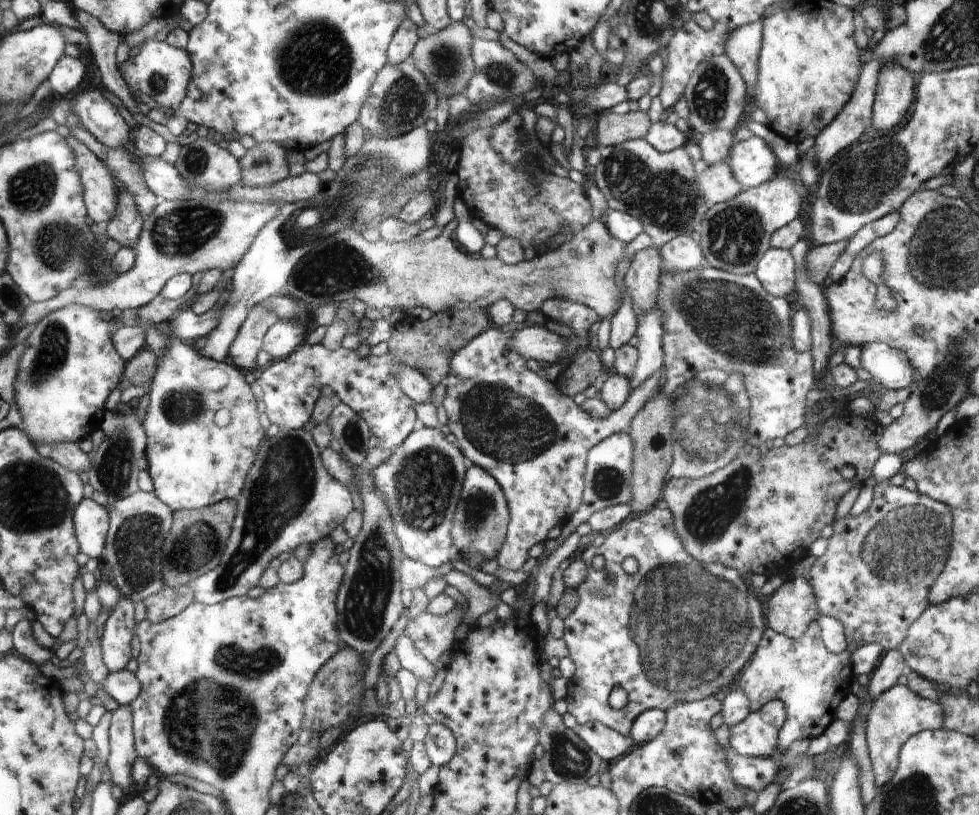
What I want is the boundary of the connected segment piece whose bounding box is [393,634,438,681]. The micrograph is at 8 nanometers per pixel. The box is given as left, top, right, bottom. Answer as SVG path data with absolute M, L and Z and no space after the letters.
M400 635L393 649L396 650L401 667L410 670L418 681L422 678L434 678L438 668L413 645L410 637Z

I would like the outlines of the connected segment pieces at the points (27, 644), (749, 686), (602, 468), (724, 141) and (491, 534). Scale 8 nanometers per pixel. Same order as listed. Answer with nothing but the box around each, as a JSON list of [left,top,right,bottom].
[[12,621,56,666],[733,622,859,754],[530,431,634,580],[698,129,735,167],[451,465,510,566]]

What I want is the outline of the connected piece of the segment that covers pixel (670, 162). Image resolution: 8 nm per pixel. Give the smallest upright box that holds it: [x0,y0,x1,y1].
[591,138,702,248]

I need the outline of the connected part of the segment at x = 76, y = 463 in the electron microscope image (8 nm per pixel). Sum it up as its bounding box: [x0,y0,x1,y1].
[38,442,91,471]

